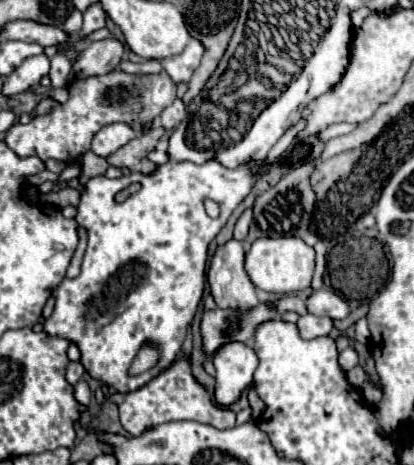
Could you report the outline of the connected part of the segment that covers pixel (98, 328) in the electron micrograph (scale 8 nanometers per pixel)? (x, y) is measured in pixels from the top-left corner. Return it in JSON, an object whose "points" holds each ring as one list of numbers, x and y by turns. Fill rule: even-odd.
{"points":[[169,160,169,162,157,166,155,172,151,172,151,174,131,172,131,174,121,176,121,178,117,178,117,180,109,180,109,178,105,178,105,176,95,176,95,178,91,178,91,180,85,184,85,188,83,188,81,204,79,204,77,216,75,216,77,224,79,224,79,226,85,226,87,232,89,232,89,244,87,244,85,258,83,258,83,264,81,264,81,274,79,274,77,278,73,278,73,280,65,278,65,280,59,284,59,288,57,288,57,292,55,292,55,310,53,310,51,318,45,320,45,324,43,324,43,326,45,326,45,332,47,332,49,336,65,338,65,340,77,344,79,350,81,350,81,364,83,364,85,370,91,374,91,378,113,386,117,392,133,392,133,390,149,384,153,378,157,378,163,370,167,370,167,368,173,364,173,360,177,358,177,354,179,354,179,350,181,350,181,344,183,344,183,340,185,340,187,326,191,324,191,320,193,320,193,316,195,316,195,312,197,312,199,300,201,300,201,296,203,296,205,264,207,264,207,258,209,258,209,244,211,244,211,242,215,240,215,236,221,232,221,228,225,226,225,222,227,222,227,218,231,216,231,212,233,212,233,210,245,200,245,196,251,192,253,184,255,184,259,178,263,178,265,174,269,174,271,168,273,168,273,164,271,164,271,162,265,162,265,160,249,160,249,162,239,164,237,168,225,168,223,164,219,164,219,162,215,162,215,160,209,160,207,164,201,164,201,166,195,166,195,164,175,164,173,160],[205,198,211,198,211,200,215,200,215,202,219,204,219,208,221,208,219,218,209,218,209,216,207,216,207,212,205,212,205,208,203,208,203,200,205,200],[147,340,151,340,151,342,157,344,157,348,159,348,159,352,161,352,161,360,159,360,159,364,157,364,155,368,151,368,151,370,147,370,147,372,143,372,143,374,139,374,139,376,129,376,129,366,131,366,131,362,133,362,139,346,141,346,143,342,147,342]]}

